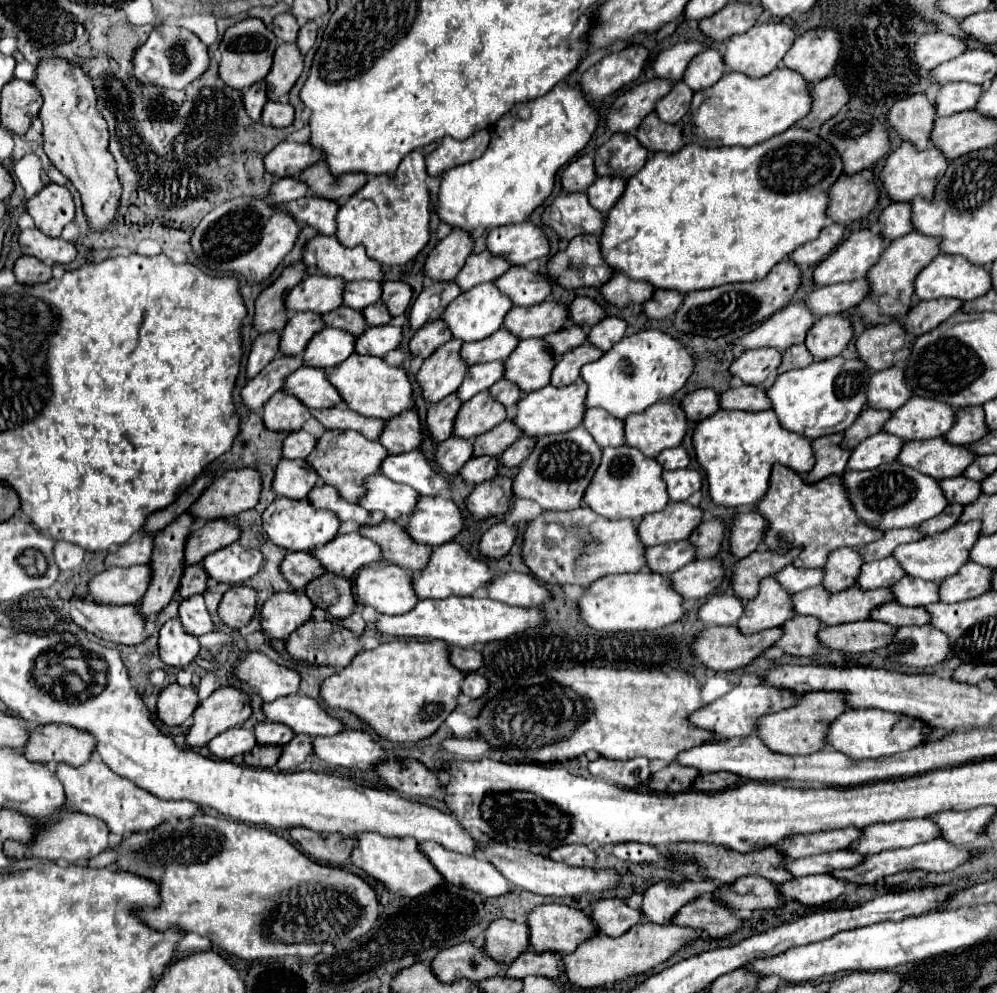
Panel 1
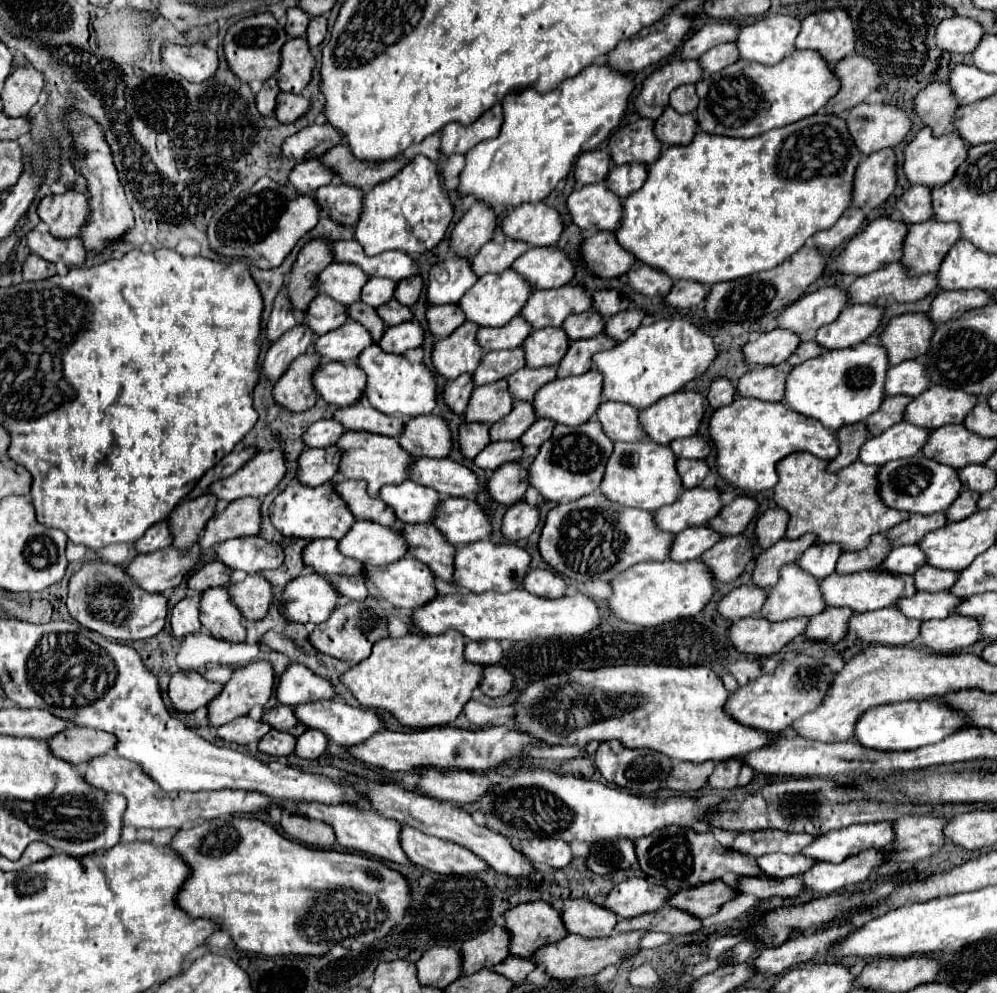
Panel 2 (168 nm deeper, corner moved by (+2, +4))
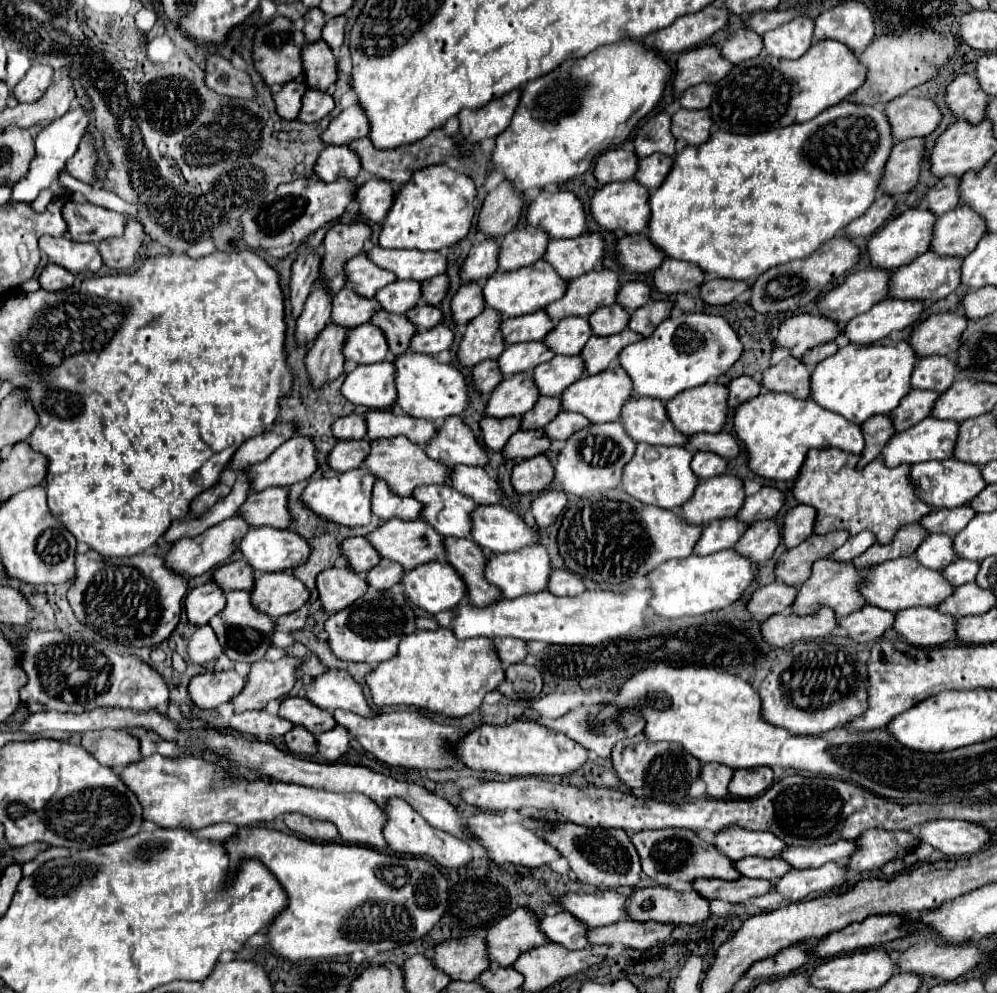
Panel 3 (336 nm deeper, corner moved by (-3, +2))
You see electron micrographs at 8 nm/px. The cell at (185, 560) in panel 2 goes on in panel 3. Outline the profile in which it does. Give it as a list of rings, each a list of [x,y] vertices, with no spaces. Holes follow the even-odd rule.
[[[232,516],[230,520],[224,520],[224,522],[208,528],[206,532],[202,532],[196,538],[182,538],[182,540],[174,542],[172,548],[168,550],[168,554],[164,556],[164,566],[174,574],[184,574],[186,578],[200,576],[200,574],[208,572],[210,568],[224,564],[228,560],[228,556],[238,548],[238,542],[242,540],[242,536],[248,530],[250,530],[250,526],[246,526],[246,522],[242,522],[242,518]]]

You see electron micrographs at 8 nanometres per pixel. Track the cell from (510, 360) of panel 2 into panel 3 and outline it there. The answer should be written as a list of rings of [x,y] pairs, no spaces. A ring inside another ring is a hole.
[[[526,342],[526,344],[512,344],[498,356],[498,368],[502,376],[512,376],[518,372],[532,372],[538,364],[550,360],[554,354],[546,350],[542,342]]]

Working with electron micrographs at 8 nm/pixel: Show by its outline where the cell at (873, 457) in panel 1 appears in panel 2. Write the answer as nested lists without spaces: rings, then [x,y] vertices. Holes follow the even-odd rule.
[[[899,422],[893,428],[885,430],[881,436],[869,438],[859,452],[859,460],[863,464],[881,466],[891,460],[915,456],[925,446],[929,434],[931,434],[929,428],[921,428],[909,422]]]

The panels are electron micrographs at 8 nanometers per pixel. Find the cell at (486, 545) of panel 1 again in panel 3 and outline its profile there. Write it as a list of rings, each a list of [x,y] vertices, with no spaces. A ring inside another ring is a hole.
[[[542,492],[530,506],[530,512],[534,516],[534,528],[550,526],[564,510],[566,502],[568,498],[562,492]]]

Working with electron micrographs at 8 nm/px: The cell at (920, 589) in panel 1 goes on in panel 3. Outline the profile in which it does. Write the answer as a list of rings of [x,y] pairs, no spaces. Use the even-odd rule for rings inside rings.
[[[954,560],[950,566],[946,566],[942,570],[942,576],[950,582],[950,586],[962,586],[968,582],[974,582],[976,574],[978,574],[980,564],[974,562],[962,562],[962,560]]]

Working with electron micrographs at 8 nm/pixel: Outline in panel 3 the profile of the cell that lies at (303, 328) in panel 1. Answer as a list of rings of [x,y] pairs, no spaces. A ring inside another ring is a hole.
[[[342,288],[336,296],[332,296],[332,316],[330,322],[342,328],[356,328],[360,324],[366,324],[374,312],[378,312],[380,306],[376,300],[362,298],[354,294],[348,288]]]

